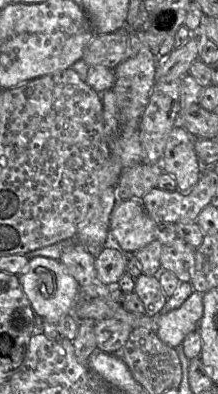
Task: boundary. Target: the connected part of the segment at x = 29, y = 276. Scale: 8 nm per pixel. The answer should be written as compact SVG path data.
M46 257L30 259L27 269L19 275L19 281L34 312L46 321L57 323L60 318L72 314L76 308L79 284L59 260Z

